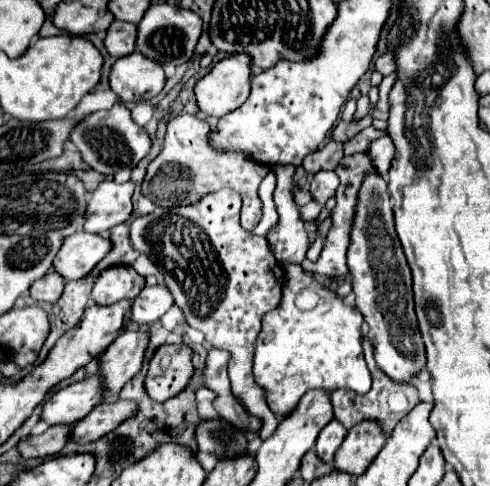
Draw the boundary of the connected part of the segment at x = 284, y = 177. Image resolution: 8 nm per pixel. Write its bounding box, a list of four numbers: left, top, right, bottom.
[268,165,310,265]

